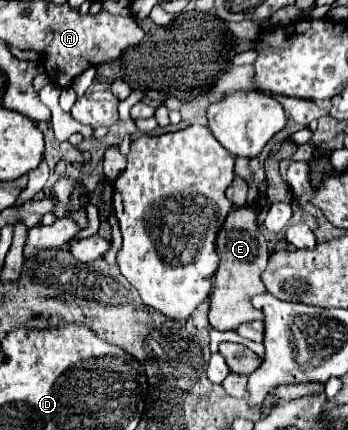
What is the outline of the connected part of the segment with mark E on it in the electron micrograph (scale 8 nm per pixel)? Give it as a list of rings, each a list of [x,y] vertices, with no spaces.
[[[249,207],[233,209],[215,239],[215,251],[219,251],[219,267],[215,271],[215,283],[211,291],[209,325],[217,331],[231,331],[237,329],[237,325],[241,323],[263,319],[263,315],[249,303],[253,295],[265,293],[261,273],[265,271],[269,259],[267,241],[259,231],[255,217],[257,213]]]

